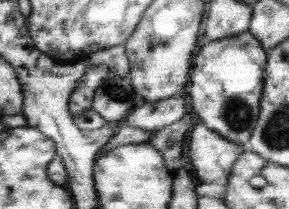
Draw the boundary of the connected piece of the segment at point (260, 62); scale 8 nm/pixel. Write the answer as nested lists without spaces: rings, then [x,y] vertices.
[[[248,29],[240,34],[225,36],[202,46],[201,51],[198,52],[197,67],[194,67],[189,92],[193,105],[192,114],[197,121],[219,132],[225,138],[247,147],[260,115],[260,101],[264,97],[264,80],[267,78],[268,55],[269,48],[263,47],[260,40]]]

